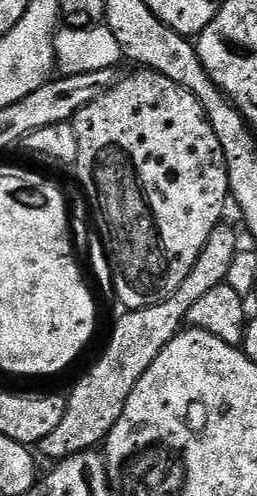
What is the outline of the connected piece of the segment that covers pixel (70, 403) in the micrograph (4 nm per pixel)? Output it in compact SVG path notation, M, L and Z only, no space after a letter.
M220 222L213 234L209 234L209 242L205 242L193 270L185 274L185 282L181 282L173 294L155 304L122 313L124 316L111 328L111 337L99 361L76 382L71 396L66 397L67 405L61 423L46 438L41 438L37 445L38 455L42 459L44 456L50 462L68 460L70 456L98 449L106 441L113 426L117 426L117 418L121 418L121 410L125 410L125 402L129 402L129 394L133 394L145 370L149 370L157 354L161 354L167 343L187 324L190 308L209 290L213 290L213 286L226 281L230 264L240 248L234 230L227 222Z

